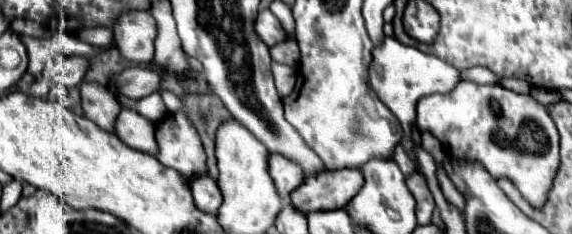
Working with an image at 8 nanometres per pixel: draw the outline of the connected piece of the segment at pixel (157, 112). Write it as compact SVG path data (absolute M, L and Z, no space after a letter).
M157 91L143 97L141 101L125 101L125 97L119 97L119 103L123 107L135 109L137 113L141 113L143 117L147 117L151 121L161 121L161 117L165 117L165 113L167 113L167 107L165 107L165 103Z

